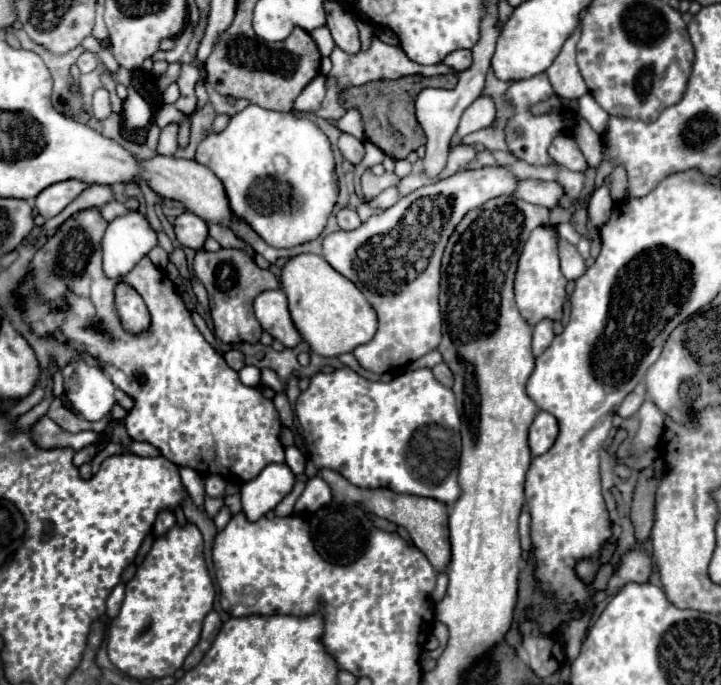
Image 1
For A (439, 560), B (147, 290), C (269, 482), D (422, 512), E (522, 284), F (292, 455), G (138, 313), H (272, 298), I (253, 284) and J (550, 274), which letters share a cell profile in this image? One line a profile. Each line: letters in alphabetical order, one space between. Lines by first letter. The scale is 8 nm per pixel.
A D
B
C
E J
F
G
H
I

